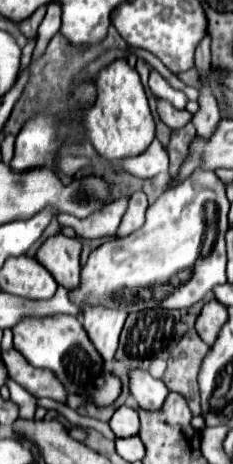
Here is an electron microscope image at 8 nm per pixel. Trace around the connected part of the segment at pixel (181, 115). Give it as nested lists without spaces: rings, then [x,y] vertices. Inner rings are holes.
[[[157,99],[157,113],[163,119],[163,123],[171,129],[179,129],[191,121],[189,111],[185,111],[185,109],[177,111],[169,101],[163,101],[163,99]]]

